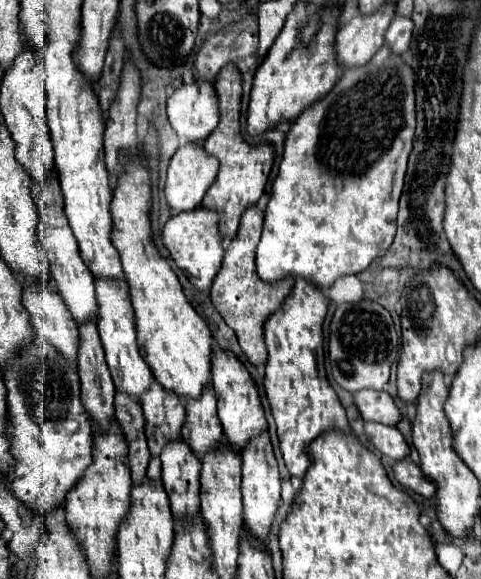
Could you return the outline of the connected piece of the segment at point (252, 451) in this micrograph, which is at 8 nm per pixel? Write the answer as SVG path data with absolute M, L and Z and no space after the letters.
M267 429L253 437L245 451L241 451L243 457L243 481L241 481L241 495L243 495L243 519L245 519L245 527L249 531L249 535L255 537L255 541L259 541L261 545L265 543L265 537L269 535L271 529L271 521L277 513L281 495L279 495L279 469L277 469L277 459L273 455L273 447L269 441L269 433Z

